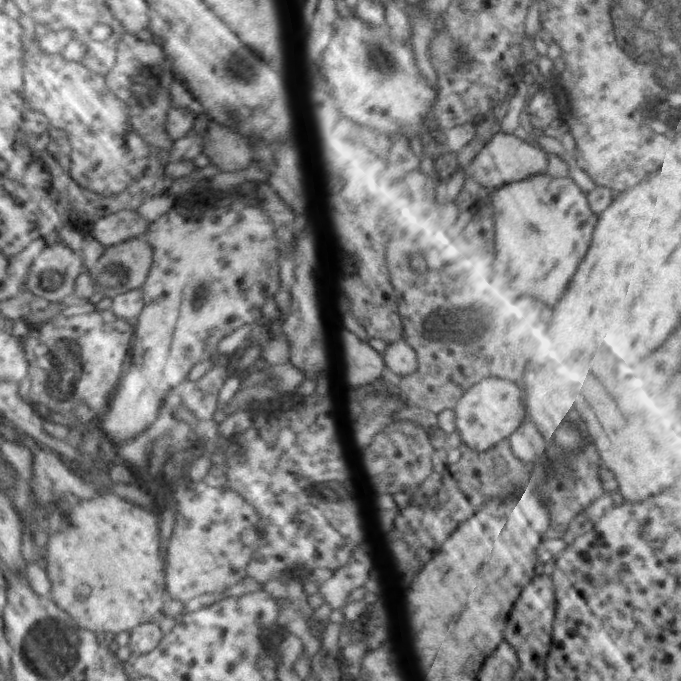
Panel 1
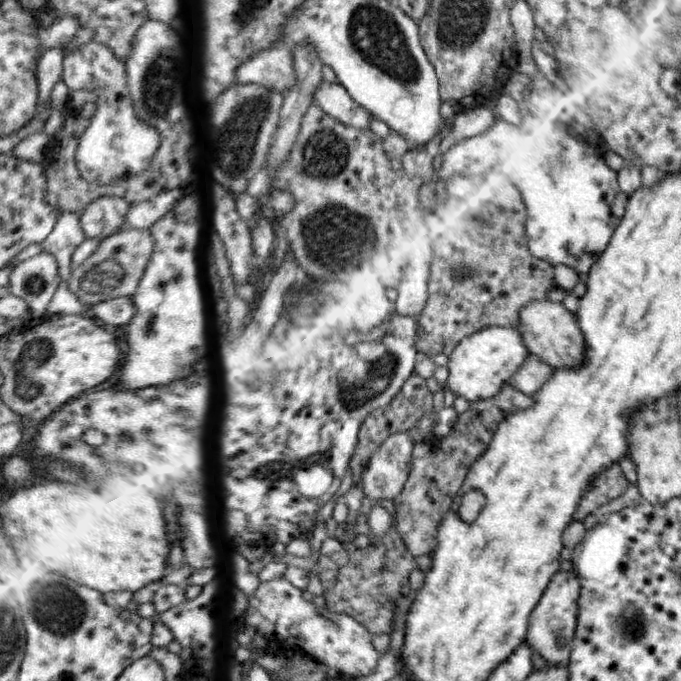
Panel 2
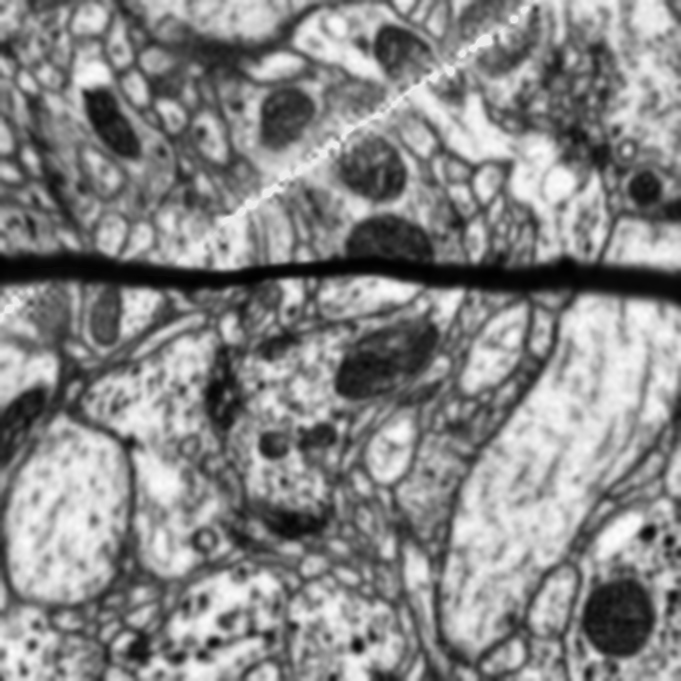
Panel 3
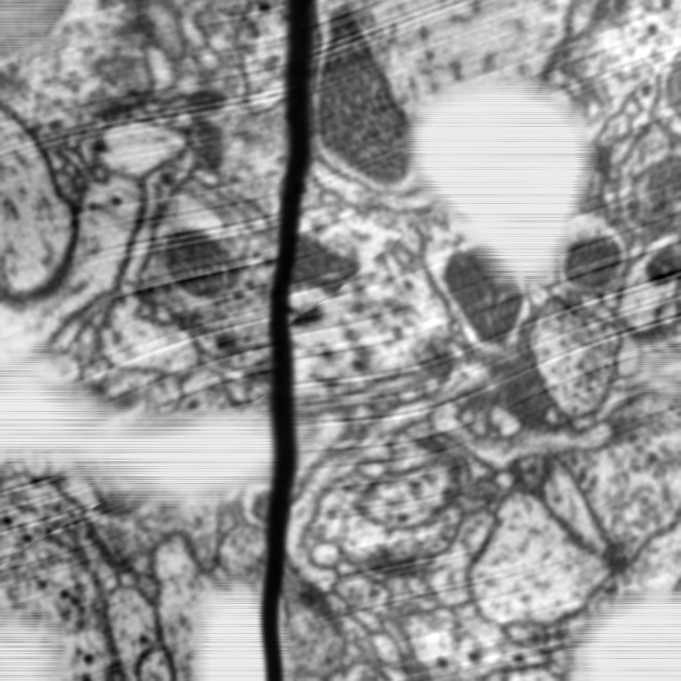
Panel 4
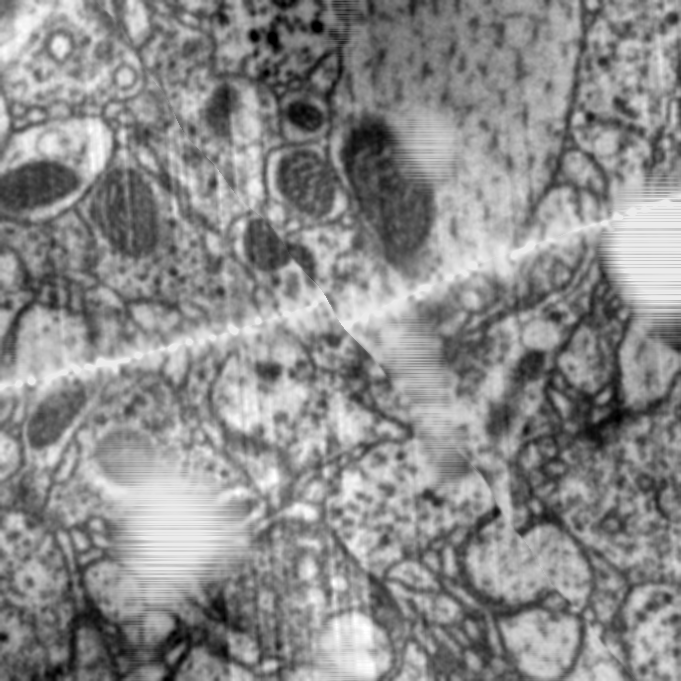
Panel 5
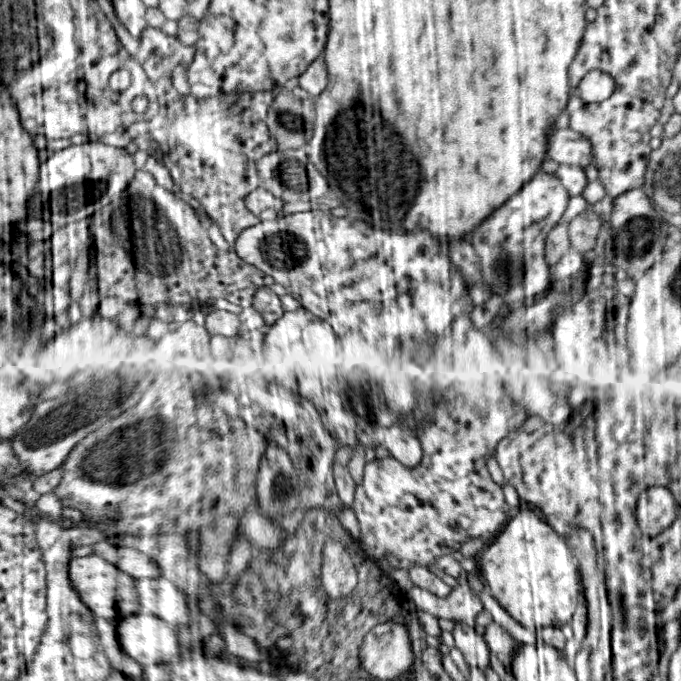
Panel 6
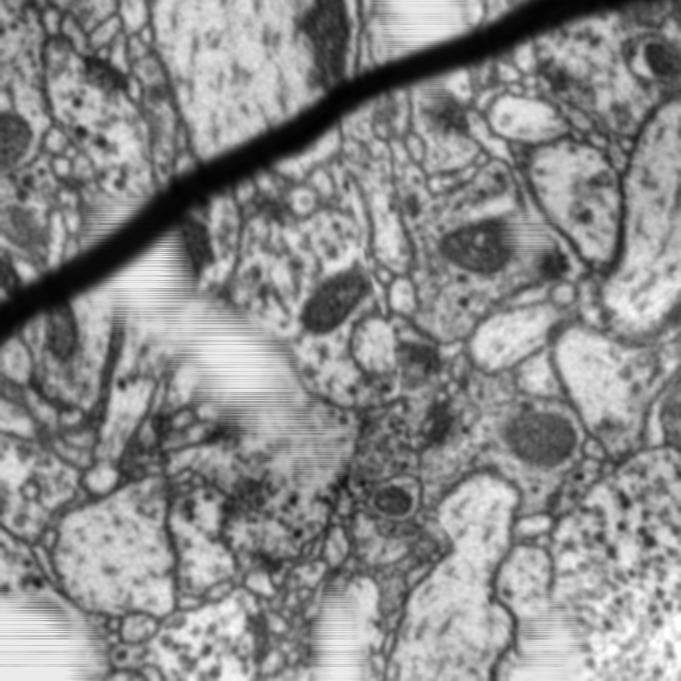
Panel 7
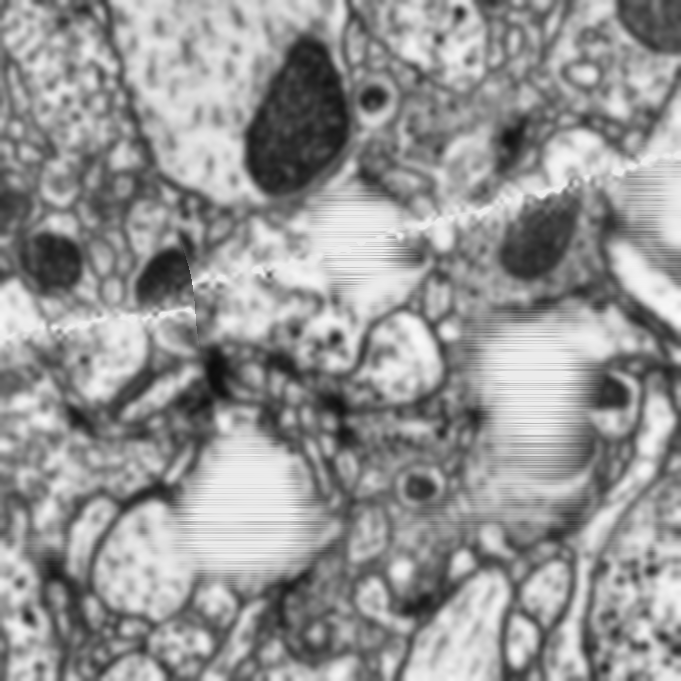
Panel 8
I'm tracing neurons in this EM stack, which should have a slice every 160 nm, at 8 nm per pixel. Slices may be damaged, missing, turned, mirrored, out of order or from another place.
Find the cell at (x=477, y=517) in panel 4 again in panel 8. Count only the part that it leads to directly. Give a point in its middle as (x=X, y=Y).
(x=215, y=599)

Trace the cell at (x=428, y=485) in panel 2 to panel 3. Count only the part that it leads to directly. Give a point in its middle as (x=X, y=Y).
(x=423, y=502)

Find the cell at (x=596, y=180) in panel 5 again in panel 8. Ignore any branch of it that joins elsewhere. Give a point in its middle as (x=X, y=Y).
(x=129, y=157)

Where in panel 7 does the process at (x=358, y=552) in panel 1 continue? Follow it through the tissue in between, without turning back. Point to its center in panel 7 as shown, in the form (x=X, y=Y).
(x=308, y=576)

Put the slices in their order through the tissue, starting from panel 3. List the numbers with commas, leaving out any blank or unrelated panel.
3, 2, 1, 7, 4, 8, 6, 5

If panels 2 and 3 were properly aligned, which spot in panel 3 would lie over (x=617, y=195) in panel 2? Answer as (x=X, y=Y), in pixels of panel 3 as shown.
(x=607, y=209)

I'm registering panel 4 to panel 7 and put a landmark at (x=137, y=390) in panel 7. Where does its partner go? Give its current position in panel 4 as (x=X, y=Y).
(x=524, y=407)

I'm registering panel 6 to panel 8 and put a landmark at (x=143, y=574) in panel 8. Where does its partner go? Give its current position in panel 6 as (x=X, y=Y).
(x=537, y=579)

